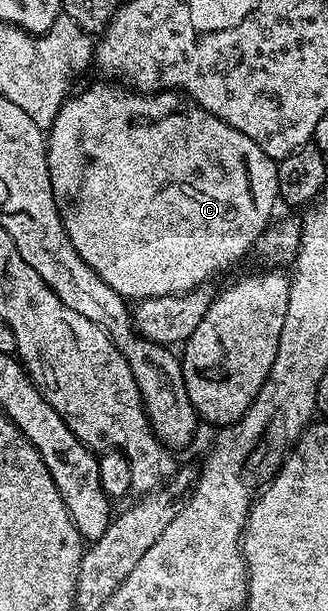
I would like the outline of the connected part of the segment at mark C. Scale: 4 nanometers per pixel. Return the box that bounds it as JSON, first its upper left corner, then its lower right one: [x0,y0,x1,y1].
[46,82,278,302]

